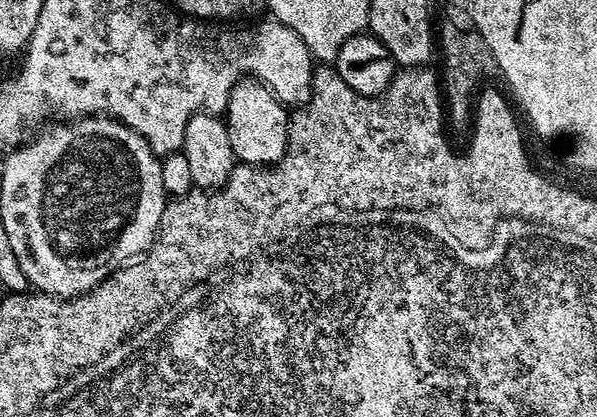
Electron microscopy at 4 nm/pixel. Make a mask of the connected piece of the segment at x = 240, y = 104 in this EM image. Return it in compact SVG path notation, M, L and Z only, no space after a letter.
M241 78L230 90L226 109L228 137L232 155L237 161L257 166L277 164L288 145L290 112L280 103L275 92L256 78Z

